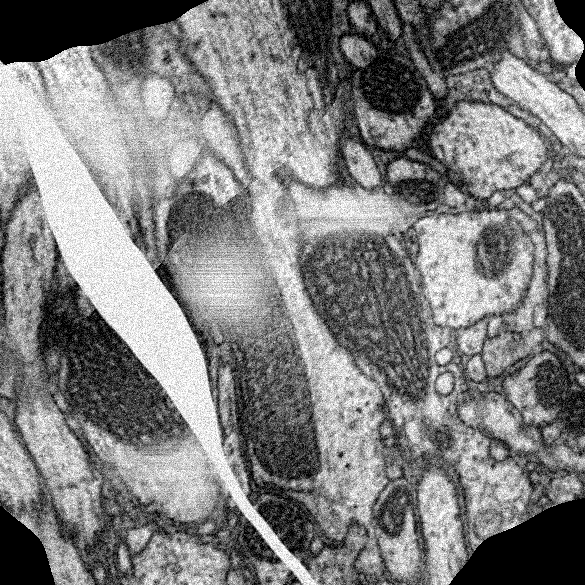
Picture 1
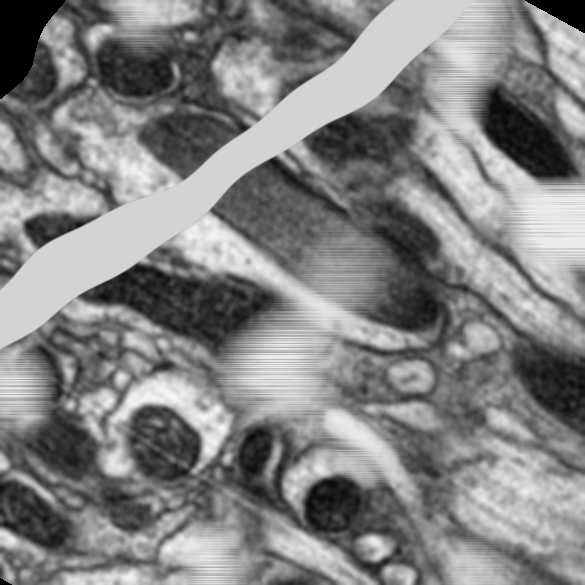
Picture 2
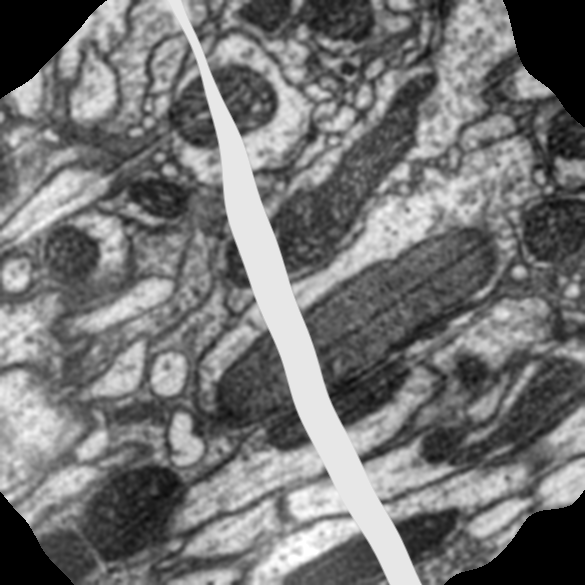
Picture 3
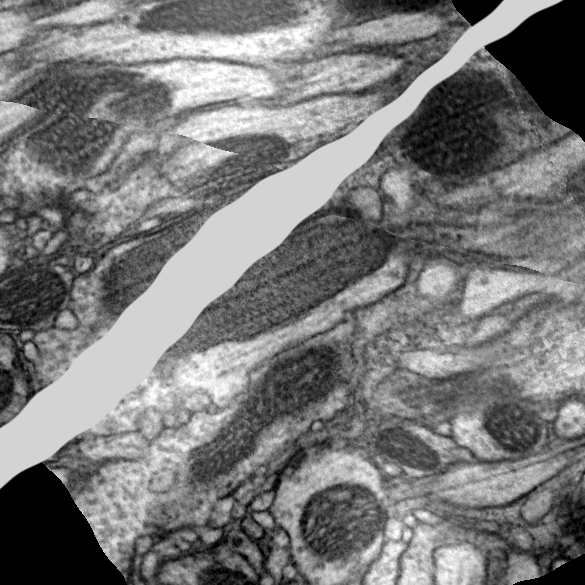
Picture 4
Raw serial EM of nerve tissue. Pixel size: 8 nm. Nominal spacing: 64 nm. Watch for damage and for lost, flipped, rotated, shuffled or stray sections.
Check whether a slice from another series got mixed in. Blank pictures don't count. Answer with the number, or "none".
none

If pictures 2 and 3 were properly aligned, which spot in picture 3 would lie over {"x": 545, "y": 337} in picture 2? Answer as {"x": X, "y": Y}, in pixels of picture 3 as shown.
{"x": 167, "y": 508}

